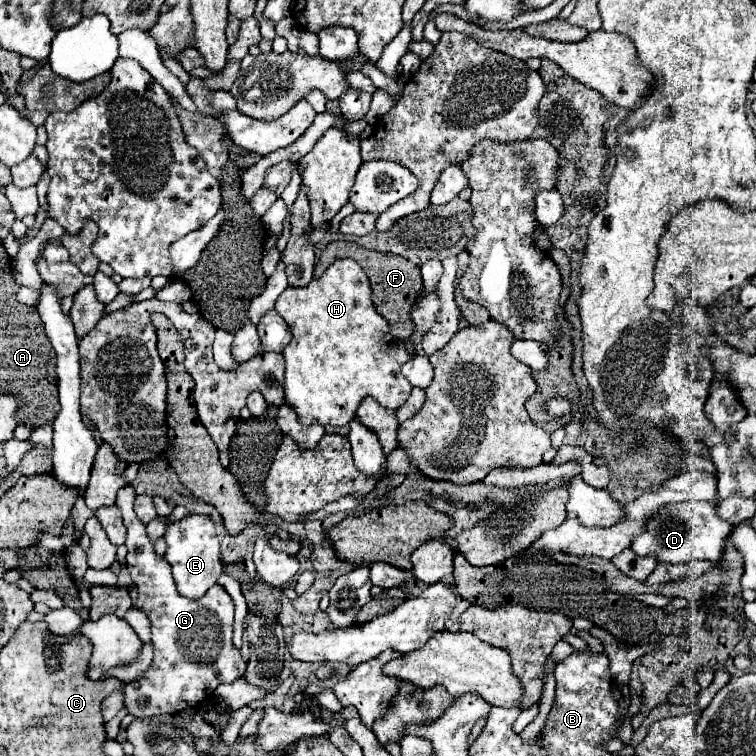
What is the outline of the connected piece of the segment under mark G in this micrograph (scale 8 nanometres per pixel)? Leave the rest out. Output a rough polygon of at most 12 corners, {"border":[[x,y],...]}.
{"border":[[117,492],[137,608],[155,656],[125,686],[135,718],[177,714],[245,674],[233,600],[219,586],[177,592]]}

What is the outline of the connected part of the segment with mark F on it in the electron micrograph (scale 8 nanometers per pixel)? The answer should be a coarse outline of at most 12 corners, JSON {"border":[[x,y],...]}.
{"border":[[331,242],[315,264],[319,278],[335,258],[365,270],[377,312],[399,340],[409,336],[409,304],[423,288],[411,260]]}

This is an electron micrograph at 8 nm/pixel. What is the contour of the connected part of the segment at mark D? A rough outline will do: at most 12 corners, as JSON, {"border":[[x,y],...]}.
{"border":[[713,502],[661,508],[631,548],[659,562],[721,558]]}

